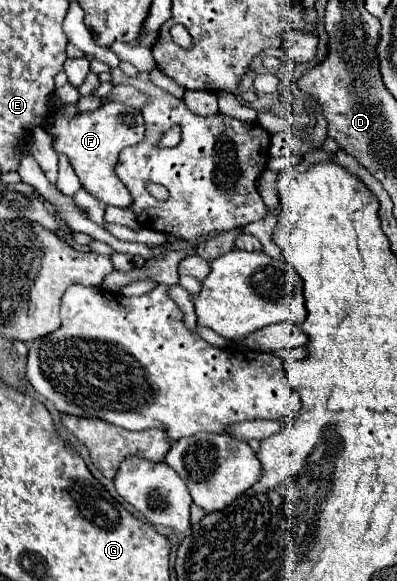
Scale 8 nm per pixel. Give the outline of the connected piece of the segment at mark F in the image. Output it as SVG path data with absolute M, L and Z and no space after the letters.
M103 102L97 110L79 114L75 118L65 118L61 114L53 114L51 122L47 126L47 134L51 136L51 146L55 152L65 154L69 158L71 168L75 170L81 186L95 196L99 202L107 206L119 206L127 208L131 204L131 194L127 188L119 182L119 178L113 172L113 166L117 162L119 152L125 146L139 144L145 136L143 118L139 110L133 110L129 106L123 106L119 102Z

